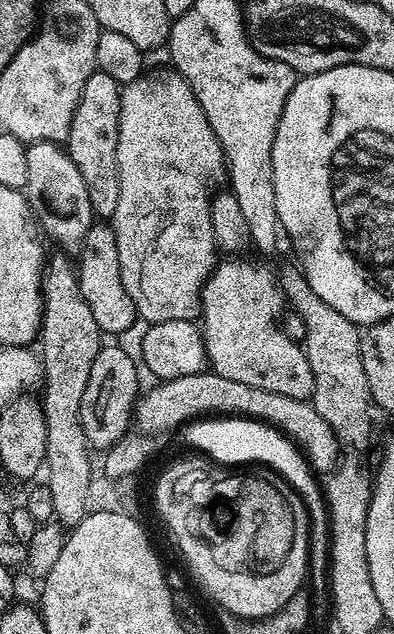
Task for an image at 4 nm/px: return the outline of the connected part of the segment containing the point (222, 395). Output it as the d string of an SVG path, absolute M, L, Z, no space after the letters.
M205 372L194 376L178 376L157 381L156 385L137 401L134 422L137 427L141 426L139 429L145 435L157 436L156 434L162 433L163 430L172 430L175 426L180 428L193 420L203 419L205 416L239 416L267 423L269 426L276 427L281 434L294 440L313 471L331 472L337 468L338 445L335 432L331 430L330 424L315 411L311 401L294 396L282 396L278 392L266 392L262 388L250 388L250 384L238 384L238 380L226 380L226 376L222 376L219 372Z

